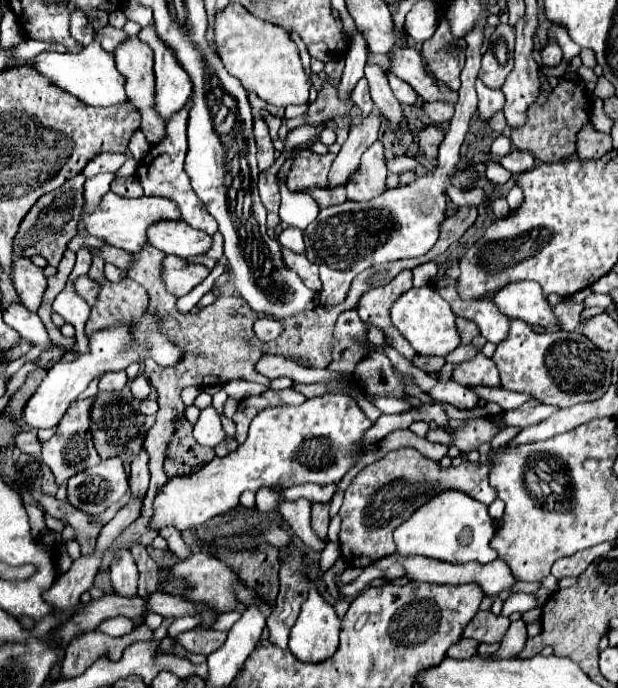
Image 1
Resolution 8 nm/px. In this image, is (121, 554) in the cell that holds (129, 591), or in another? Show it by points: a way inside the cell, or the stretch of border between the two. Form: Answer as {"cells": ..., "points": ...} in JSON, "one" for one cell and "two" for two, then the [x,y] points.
{"cells":"one","points":[[129,571]]}

